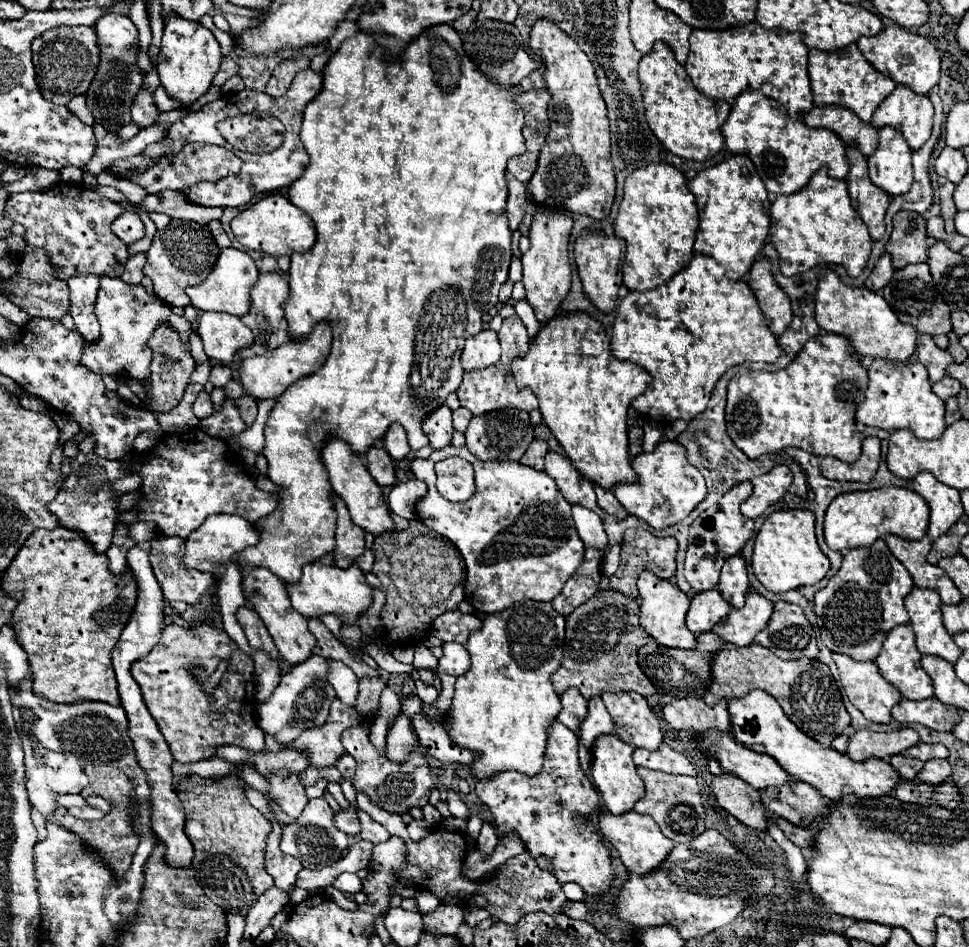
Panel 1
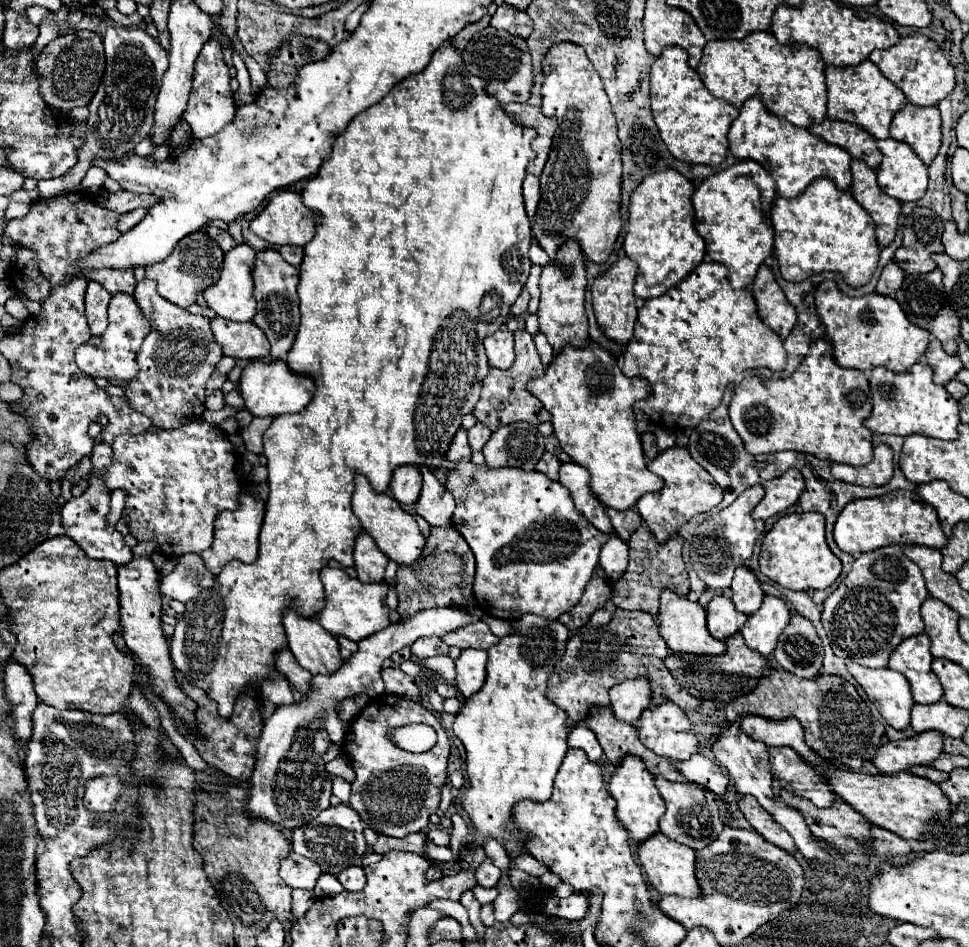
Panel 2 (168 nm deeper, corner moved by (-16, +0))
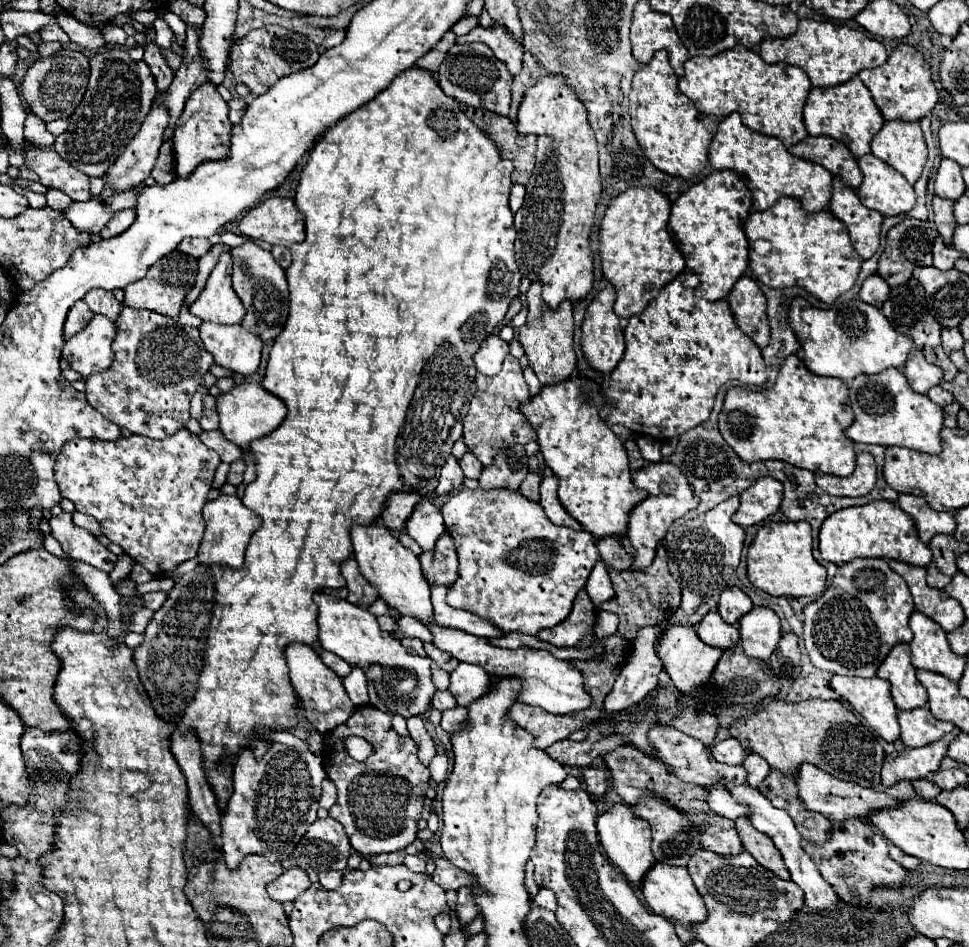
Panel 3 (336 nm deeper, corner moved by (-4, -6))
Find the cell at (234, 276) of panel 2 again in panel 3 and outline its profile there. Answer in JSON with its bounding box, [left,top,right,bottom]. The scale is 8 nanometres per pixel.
[190,255,246,325]

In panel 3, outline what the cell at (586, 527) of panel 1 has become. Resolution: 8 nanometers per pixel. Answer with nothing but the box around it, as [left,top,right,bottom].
[586,559,614,609]

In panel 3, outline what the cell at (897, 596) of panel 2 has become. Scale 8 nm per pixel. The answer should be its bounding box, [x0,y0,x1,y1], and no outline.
[804,559,914,677]

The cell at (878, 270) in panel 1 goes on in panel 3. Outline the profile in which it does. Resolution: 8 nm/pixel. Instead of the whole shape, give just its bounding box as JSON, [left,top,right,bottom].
[860,273,890,307]

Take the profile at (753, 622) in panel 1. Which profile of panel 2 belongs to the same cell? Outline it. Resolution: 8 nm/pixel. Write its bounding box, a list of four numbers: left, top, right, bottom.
[742,597,790,655]

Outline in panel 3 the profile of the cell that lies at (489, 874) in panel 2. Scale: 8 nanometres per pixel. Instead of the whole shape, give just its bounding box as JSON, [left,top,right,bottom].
[456,887,478,925]

